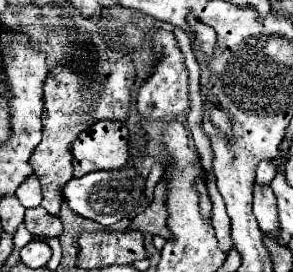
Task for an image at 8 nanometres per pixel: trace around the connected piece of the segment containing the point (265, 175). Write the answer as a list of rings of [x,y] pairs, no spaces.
[[[271,159],[259,163],[259,167],[257,167],[257,181],[261,185],[267,185],[267,183],[271,183],[273,177],[275,177],[275,165],[271,163]]]

